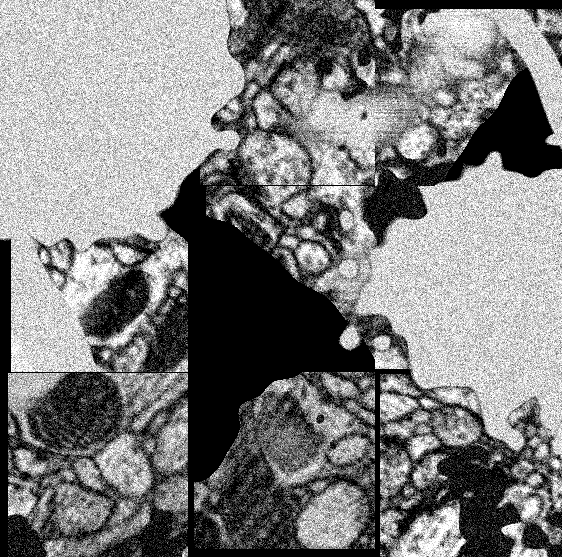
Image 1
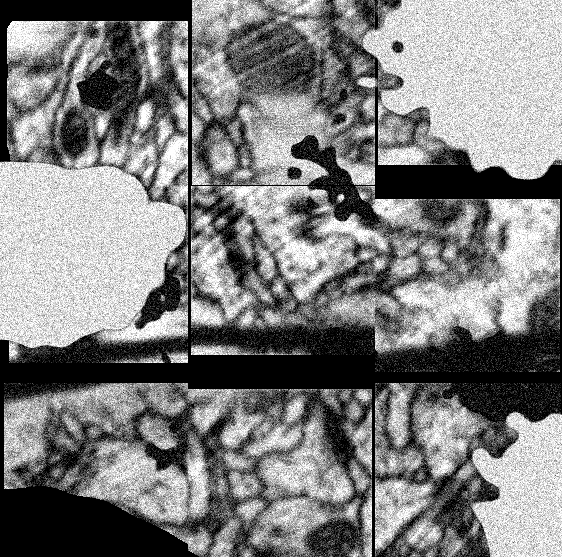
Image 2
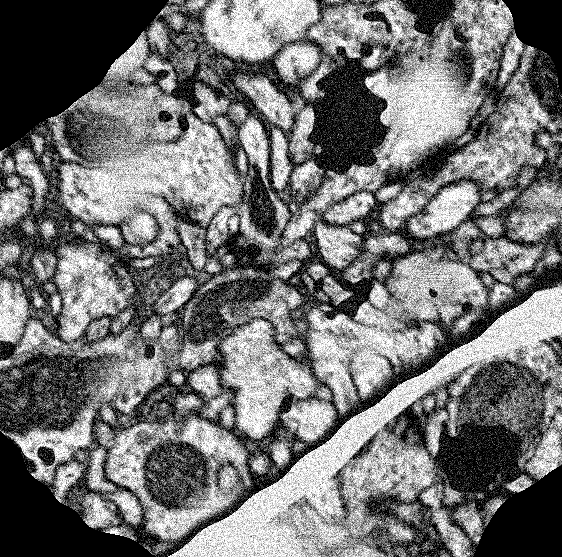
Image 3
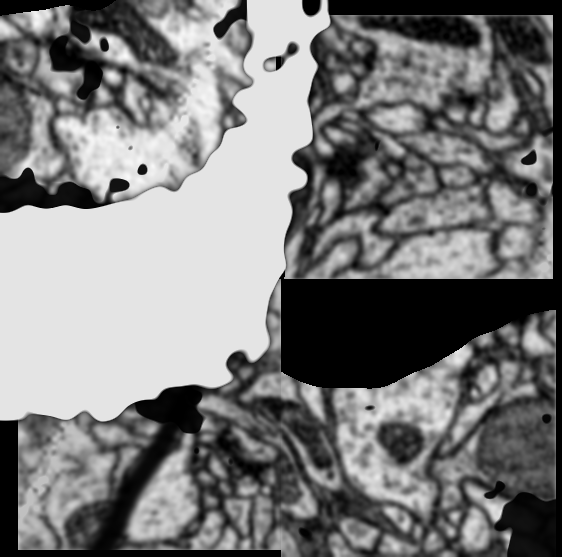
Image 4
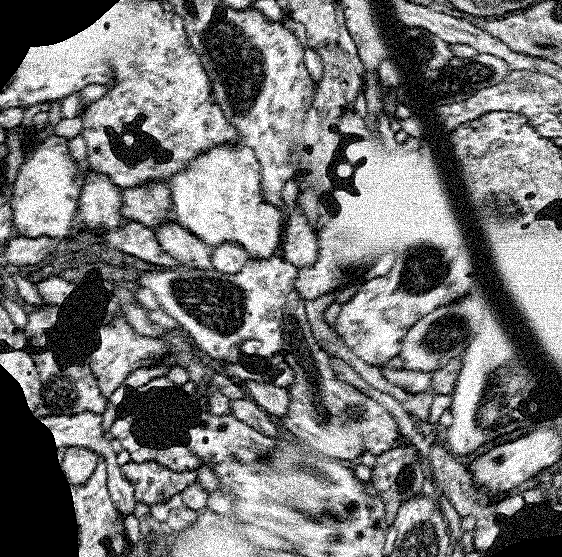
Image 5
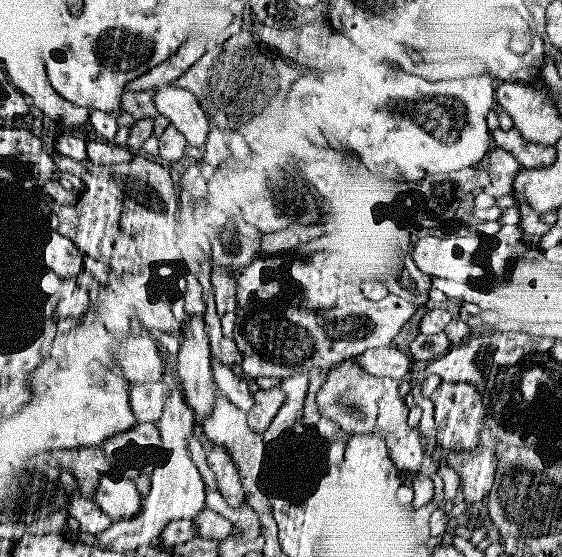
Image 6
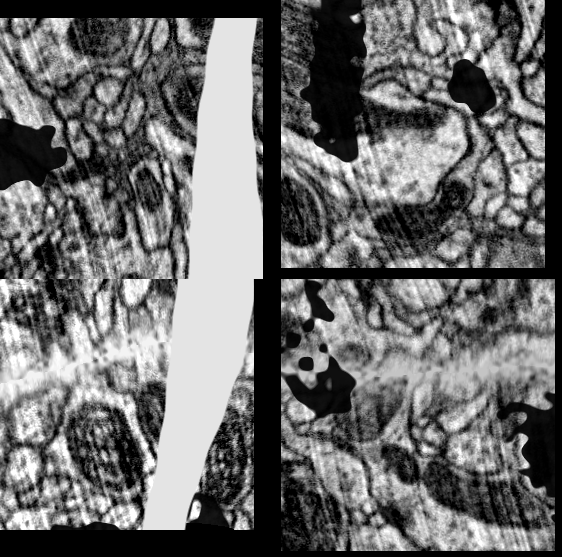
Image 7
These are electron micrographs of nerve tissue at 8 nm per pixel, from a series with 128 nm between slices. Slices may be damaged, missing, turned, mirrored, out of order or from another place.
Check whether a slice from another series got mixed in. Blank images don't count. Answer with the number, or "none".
1

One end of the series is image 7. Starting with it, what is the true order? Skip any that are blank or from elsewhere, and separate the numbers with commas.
7, 6, 4, 3, 2, 5

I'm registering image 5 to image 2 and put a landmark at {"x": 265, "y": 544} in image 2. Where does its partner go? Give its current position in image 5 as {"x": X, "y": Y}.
{"x": 33, "y": 326}

